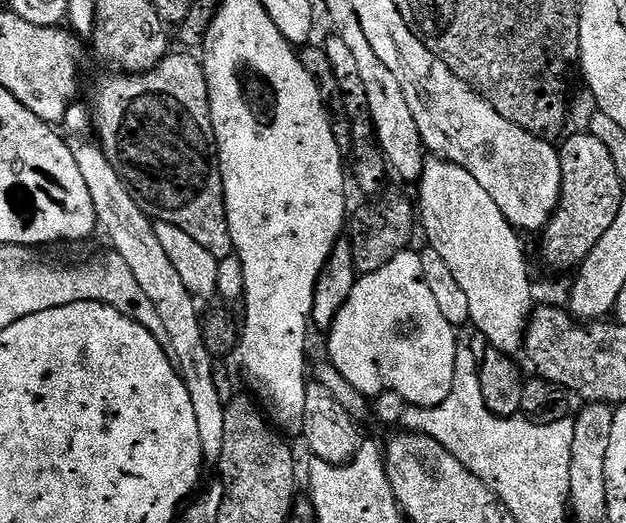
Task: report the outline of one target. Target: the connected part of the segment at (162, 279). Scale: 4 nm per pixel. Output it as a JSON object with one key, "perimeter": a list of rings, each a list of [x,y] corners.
{"perimeter":[[[80,104],[69,105],[62,125],[63,128],[68,128],[69,138],[80,137],[71,142],[72,154],[82,170],[82,179],[86,179],[86,187],[90,187],[90,195],[96,204],[99,228],[102,233],[104,229],[109,243],[112,244],[109,246],[115,253],[126,259],[130,271],[134,271],[134,279],[138,279],[142,291],[146,291],[150,303],[154,303],[158,315],[162,315],[162,324],[171,336],[172,346],[175,348],[172,360],[180,370],[181,379],[186,383],[186,391],[190,391],[190,403],[194,406],[194,419],[198,423],[198,439],[202,443],[204,460],[208,463],[219,462],[222,441],[226,439],[226,411],[222,398],[218,396],[218,387],[214,387],[214,358],[203,338],[202,313],[200,309],[196,310],[197,298],[192,296],[186,283],[182,283],[174,263],[170,263],[162,243],[158,243],[153,218],[144,213],[142,207],[138,207],[128,184],[118,175],[118,171],[114,171],[110,159],[106,159],[99,144],[95,140],[87,141],[84,138],[88,132],[93,132],[94,117],[89,106],[87,109]]]}

